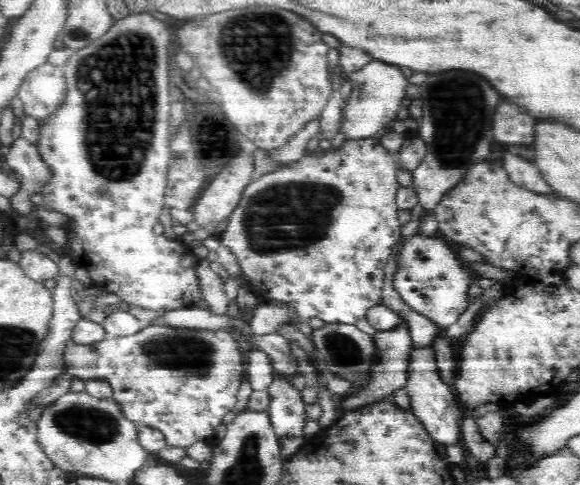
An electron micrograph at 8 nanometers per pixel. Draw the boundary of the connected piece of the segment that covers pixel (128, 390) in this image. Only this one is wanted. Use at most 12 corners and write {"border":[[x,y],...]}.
{"border":[[143,325],[69,342],[168,445],[206,441],[245,375],[229,332]]}

